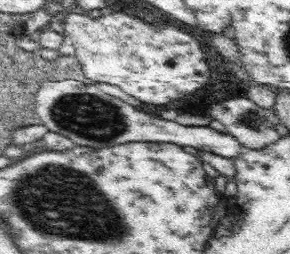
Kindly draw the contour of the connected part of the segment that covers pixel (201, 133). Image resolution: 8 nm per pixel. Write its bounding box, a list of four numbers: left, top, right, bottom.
[32,81,243,158]

